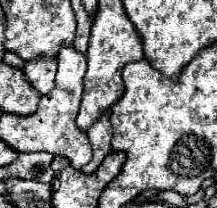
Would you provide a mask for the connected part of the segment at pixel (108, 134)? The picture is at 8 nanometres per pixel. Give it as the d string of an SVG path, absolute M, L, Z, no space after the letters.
M110 113L102 115L102 119L98 123L94 123L94 127L90 127L90 131L86 133L88 141L92 145L92 161L86 163L86 167L82 169L84 173L94 173L98 169L98 165L104 161L106 155L110 155L110 139L112 139L112 127L110 127Z

